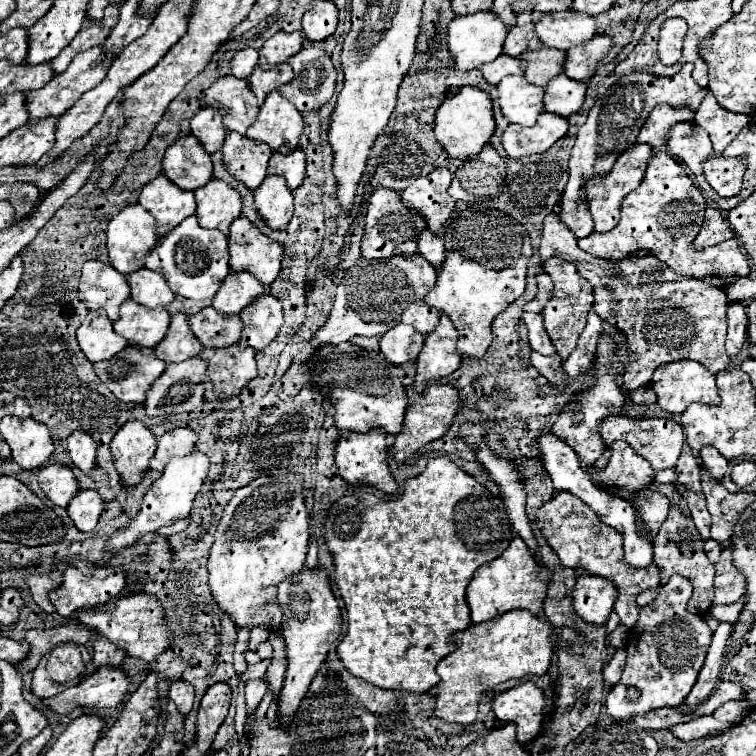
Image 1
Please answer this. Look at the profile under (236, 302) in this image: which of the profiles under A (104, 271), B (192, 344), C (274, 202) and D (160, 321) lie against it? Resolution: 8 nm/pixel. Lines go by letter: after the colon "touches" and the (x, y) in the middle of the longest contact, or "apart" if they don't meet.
A: apart
B: apart
C: apart
D: apart

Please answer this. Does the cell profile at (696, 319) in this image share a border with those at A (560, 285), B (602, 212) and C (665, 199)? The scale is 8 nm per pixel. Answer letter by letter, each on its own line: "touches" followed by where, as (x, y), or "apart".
A: touches (579, 273)
B: apart
C: touches (675, 270)

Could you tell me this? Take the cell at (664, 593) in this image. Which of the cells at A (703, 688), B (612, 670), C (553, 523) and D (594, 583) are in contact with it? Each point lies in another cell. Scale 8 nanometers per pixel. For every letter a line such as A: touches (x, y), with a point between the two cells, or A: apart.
A: touches (699, 670)
B: touches (623, 667)
C: touches (636, 618)
D: apart

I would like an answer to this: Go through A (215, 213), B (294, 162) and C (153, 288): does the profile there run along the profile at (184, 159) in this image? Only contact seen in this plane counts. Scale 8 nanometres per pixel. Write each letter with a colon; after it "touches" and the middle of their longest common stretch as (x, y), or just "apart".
A: touches (203, 184)
B: apart
C: apart

